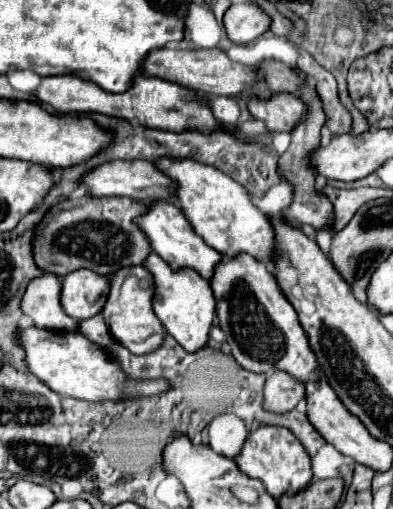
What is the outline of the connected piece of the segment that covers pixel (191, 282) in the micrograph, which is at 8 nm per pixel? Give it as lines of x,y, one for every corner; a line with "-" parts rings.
155,252
145,258
143,266
151,272
155,282
155,294
153,294
153,312
165,326
165,330
189,352
195,352
207,344
209,328
215,318
215,298
209,282
197,274
191,268
179,268
173,270
159,258

